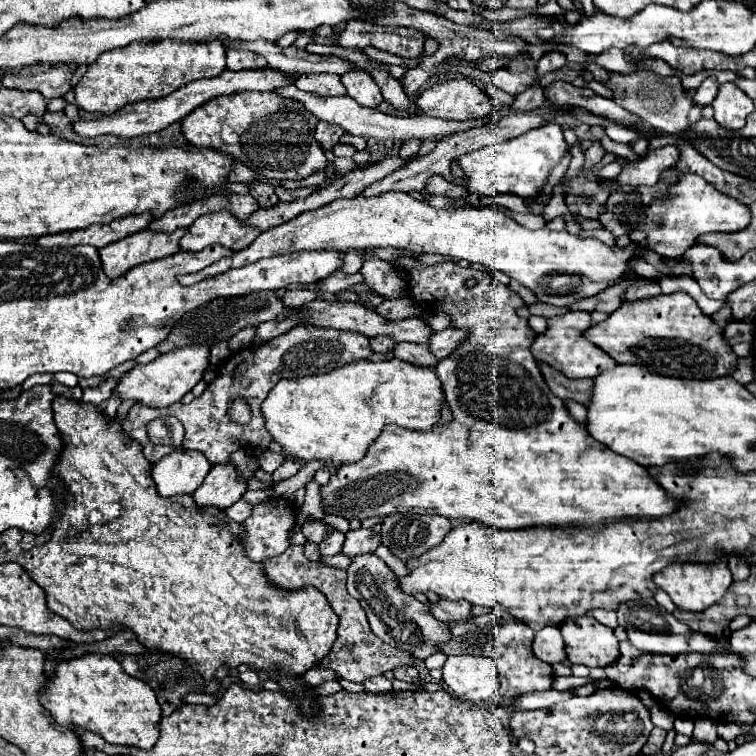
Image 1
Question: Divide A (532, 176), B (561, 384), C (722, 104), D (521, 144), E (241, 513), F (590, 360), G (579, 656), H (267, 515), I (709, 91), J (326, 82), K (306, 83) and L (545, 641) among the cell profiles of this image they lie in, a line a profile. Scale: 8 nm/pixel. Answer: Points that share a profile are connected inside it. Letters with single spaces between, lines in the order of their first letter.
A D
B
C
E
F
G
H
I
J K
L

